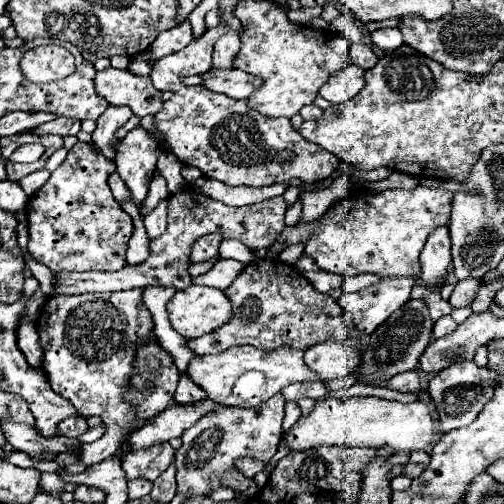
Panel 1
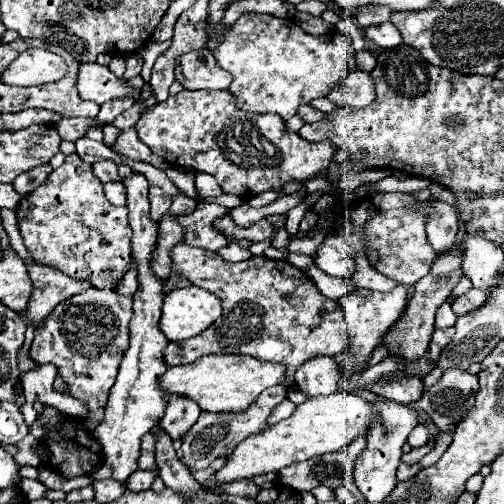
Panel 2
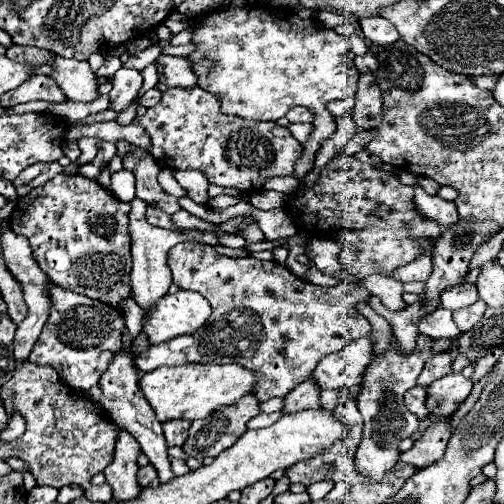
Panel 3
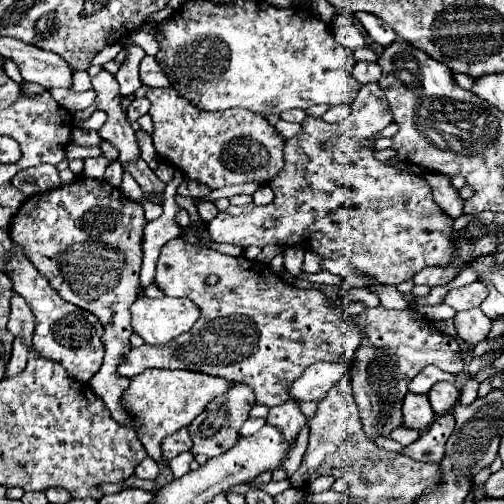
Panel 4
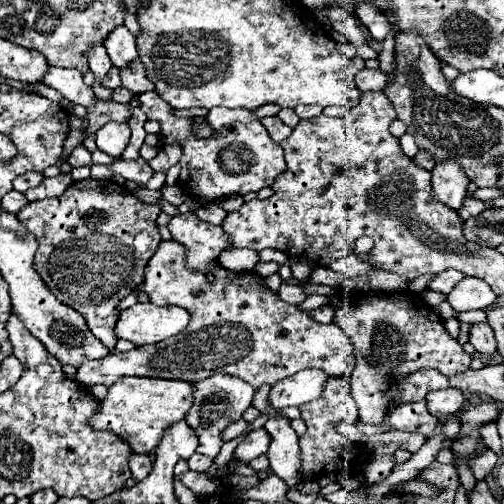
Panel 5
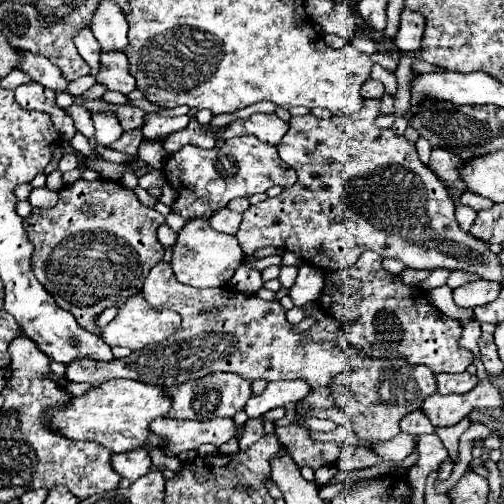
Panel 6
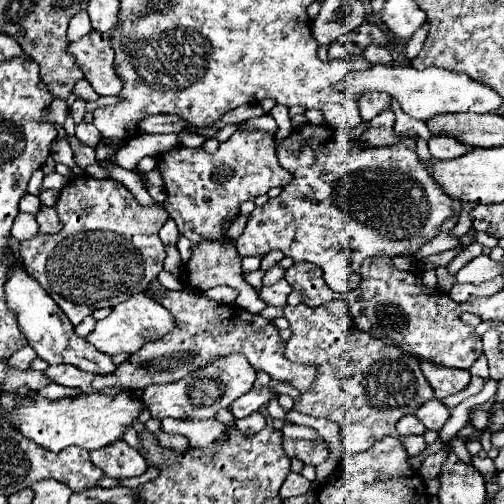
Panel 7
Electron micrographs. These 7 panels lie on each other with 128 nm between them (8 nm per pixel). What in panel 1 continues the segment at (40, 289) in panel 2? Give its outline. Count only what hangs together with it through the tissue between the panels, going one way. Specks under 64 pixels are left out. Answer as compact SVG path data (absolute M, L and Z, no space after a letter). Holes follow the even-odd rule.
M186 186L178 194L168 198L168 228L164 236L150 242L150 256L136 266L126 264L116 272L60 272L56 274L58 286L52 296L56 294L84 294L84 292L118 292L130 288L146 288L146 286L172 286L176 290L184 290L192 286L192 276L188 274L190 268L190 252L192 244L206 234L222 232L224 238L236 238L244 242L250 250L268 248L272 240L276 240L276 232L284 228L284 214L286 214L286 200L284 196L274 196L270 200L250 204L250 206L226 206L218 200L212 200L204 192L196 190L194 186Z

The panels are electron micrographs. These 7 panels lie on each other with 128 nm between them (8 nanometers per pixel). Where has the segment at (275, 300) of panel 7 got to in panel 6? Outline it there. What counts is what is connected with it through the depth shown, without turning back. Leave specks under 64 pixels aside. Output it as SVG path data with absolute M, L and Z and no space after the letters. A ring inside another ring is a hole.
M282 266L282 272L280 272L280 282L282 282L282 286L290 288L290 286L294 284L296 276L298 276L298 268L296 268L296 266Z

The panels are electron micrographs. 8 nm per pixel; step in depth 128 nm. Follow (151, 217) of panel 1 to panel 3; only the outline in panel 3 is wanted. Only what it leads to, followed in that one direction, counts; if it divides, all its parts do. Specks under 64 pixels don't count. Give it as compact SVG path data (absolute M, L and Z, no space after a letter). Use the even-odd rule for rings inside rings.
M152 156L144 158L138 164L138 168L134 170L136 196L142 198L150 208L158 208L168 214L174 214L176 210L180 210L180 204L174 196L164 192L164 188L158 184L158 180L156 180L158 172L160 172L160 164L156 164L156 160Z

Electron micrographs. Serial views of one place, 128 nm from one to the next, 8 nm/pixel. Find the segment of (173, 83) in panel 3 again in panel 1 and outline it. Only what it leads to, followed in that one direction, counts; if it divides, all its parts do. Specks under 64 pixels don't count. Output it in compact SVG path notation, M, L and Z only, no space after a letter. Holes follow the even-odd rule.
M208 70L204 74L204 86L214 90L214 92L222 92L230 98L250 98L260 86L262 86L262 78L252 76L244 70L232 70L232 72L212 72Z

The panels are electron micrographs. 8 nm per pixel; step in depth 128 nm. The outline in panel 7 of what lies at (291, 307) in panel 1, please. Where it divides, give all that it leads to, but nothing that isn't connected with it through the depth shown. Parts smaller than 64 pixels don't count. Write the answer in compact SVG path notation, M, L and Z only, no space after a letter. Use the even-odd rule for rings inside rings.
M152 280L148 286L146 294L152 300L158 300L164 308L168 308L176 320L176 328L156 340L144 344L138 352L134 352L128 360L124 360L116 372L102 376L102 374L92 374L84 372L72 364L58 364L50 366L46 374L62 386L74 386L80 388L82 392L98 392L102 388L114 386L114 388L128 388L128 390L144 390L146 386L152 384L168 384L176 382L212 362L218 358L224 358L228 354L242 354L248 358L250 366L254 370L262 370L270 374L272 380L278 382L288 382L300 392L308 392L318 376L318 368L312 364L300 364L300 362L290 362L284 356L286 342L280 338L280 330L272 320L262 318L258 312L248 312L236 304L222 304L216 302L204 294L192 294L182 290L168 290L164 288L158 280Z

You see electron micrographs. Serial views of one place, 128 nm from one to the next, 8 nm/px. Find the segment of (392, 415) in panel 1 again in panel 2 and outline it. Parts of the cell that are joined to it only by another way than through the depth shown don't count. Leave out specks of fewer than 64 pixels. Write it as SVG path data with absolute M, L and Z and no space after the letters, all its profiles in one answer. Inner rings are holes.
M334 392L332 396L316 396L308 398L300 404L288 420L282 420L262 432L260 436L248 436L232 456L228 456L228 464L216 472L218 482L230 482L238 478L254 478L266 472L278 472L280 468L308 460L312 456L320 456L326 452L338 452L356 436L368 432L368 424L360 426L360 422L376 422L378 414L372 408L372 402L350 394L350 392Z

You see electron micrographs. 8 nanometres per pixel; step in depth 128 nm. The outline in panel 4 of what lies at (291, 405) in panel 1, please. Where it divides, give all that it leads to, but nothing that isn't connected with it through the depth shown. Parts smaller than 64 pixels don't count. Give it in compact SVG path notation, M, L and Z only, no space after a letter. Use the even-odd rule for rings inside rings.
M248 418L248 420L244 422L244 426L240 428L240 434L242 434L242 436L252 436L252 434L256 434L264 424L266 424L266 418Z

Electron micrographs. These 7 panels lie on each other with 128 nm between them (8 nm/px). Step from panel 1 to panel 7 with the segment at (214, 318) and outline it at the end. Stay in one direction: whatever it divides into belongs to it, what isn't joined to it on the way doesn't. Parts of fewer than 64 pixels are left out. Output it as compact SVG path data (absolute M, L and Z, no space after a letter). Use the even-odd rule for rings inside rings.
M134 294L130 296L126 302L118 304L112 308L110 316L106 316L104 320L96 322L96 328L92 334L86 336L86 340L90 344L94 344L100 352L114 356L118 352L126 352L126 354L134 354L136 350L140 350L146 342L150 340L158 340L160 336L166 336L168 332L172 332L176 326L172 314L158 302L154 302L152 298L148 298L146 294Z

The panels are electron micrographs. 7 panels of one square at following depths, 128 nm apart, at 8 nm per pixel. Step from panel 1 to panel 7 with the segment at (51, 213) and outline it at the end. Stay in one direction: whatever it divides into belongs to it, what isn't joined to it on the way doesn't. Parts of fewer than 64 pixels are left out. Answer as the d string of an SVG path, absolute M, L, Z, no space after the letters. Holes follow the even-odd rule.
M90 176L72 178L60 192L56 202L58 218L62 222L62 230L56 234L38 232L34 238L18 244L20 256L24 260L26 272L38 280L38 284L54 298L54 302L62 308L62 312L70 318L74 326L78 326L86 316L90 316L98 308L116 306L128 300L132 294L144 292L148 284L162 270L166 252L162 248L162 240L158 230L168 220L168 212L158 206L140 206L132 192L122 184L112 180L96 180Z

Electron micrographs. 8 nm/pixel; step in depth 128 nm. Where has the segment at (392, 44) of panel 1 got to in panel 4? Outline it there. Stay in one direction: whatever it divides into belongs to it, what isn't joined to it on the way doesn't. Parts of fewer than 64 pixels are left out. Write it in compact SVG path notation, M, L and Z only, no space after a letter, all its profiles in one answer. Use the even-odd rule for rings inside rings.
M366 12L356 14L356 18L360 20L360 24L364 26L364 30L368 32L368 36L374 42L378 42L382 46L390 46L396 40L396 32L388 24L384 24L380 18L376 18L372 14L366 14Z

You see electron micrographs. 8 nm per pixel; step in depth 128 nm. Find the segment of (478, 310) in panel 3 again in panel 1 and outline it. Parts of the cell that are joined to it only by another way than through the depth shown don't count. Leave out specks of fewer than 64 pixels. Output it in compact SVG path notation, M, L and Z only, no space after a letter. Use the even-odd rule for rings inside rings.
M474 278L458 280L456 286L454 286L454 292L452 292L452 296L450 296L450 304L452 304L454 308L470 306L472 300L476 298L480 286L482 286L482 282L480 282L480 280L474 280Z

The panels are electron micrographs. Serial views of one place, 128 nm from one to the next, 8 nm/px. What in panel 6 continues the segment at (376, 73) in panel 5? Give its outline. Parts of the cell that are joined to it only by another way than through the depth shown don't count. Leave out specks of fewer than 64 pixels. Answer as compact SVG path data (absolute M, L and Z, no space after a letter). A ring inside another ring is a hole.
M366 80L364 84L362 84L362 88L360 88L360 94L364 96L364 98L382 98L382 94L384 94L384 84L380 84L378 80Z

